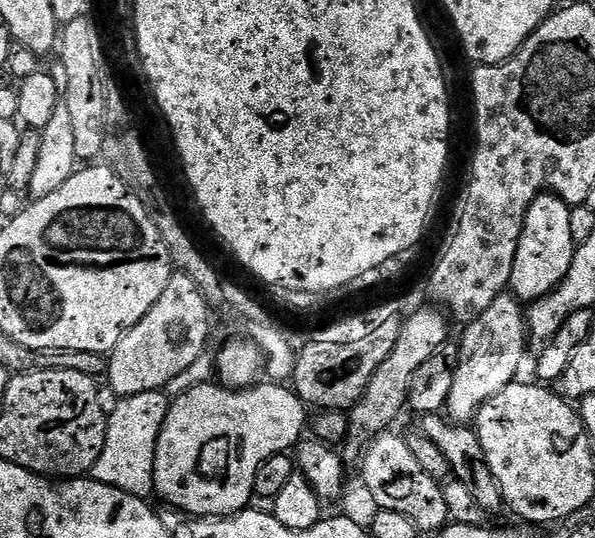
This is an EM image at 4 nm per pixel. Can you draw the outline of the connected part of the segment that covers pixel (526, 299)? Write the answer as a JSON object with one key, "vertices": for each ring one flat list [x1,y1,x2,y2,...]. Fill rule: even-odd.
{"vertices":[[552,193,541,195,527,209,525,220,521,223,521,236,513,255,513,268,509,278,512,294,525,305,532,305,538,299,545,298,561,284,563,277,567,277,574,250,569,204]]}

